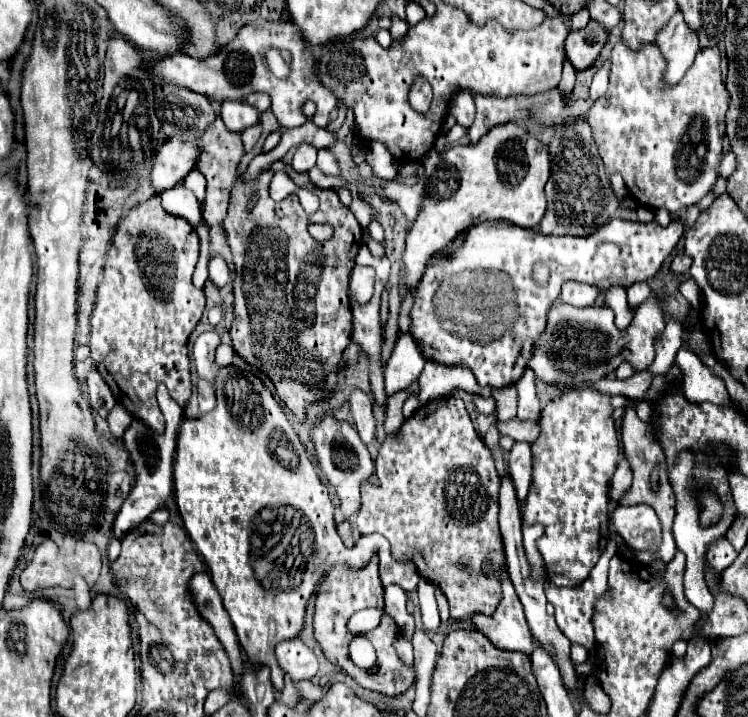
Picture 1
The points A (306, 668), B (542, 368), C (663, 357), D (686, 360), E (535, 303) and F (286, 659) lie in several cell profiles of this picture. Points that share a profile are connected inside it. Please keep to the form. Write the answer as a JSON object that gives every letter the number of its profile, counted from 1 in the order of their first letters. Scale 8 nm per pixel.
{"A":1,"B":2,"C":3,"D":4,"E":5,"F":1}

